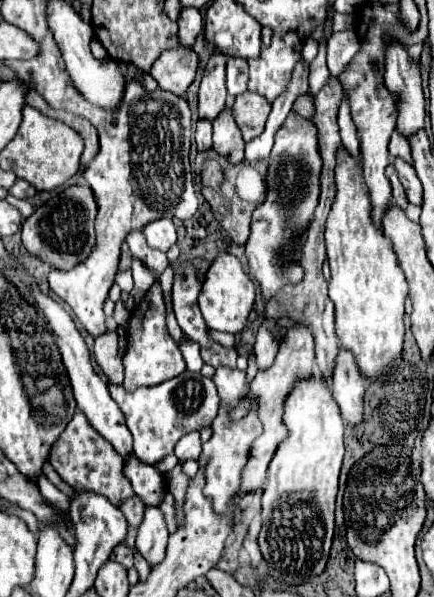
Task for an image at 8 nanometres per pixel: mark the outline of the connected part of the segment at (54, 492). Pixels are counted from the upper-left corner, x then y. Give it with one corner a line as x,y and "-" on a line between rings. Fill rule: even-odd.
40,477
38,479
38,489
40,489
40,493
48,499
48,501
52,501
54,505
60,505
64,511
68,511
70,509
70,501
68,501
68,497
64,495
64,493
60,493
46,477

